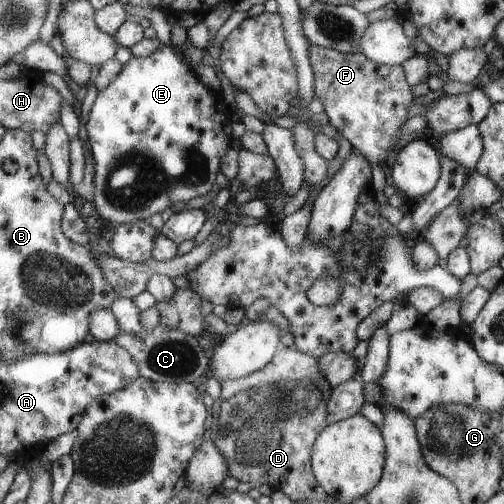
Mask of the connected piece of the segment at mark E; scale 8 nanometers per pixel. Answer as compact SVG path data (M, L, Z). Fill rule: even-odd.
M159 43L158 47L146 57L133 57L121 67L119 74L103 89L96 92L93 105L89 108L87 114L87 121L85 122L86 136L88 138L88 145L90 146L91 156L94 162L93 165L93 184L94 195L92 201L94 202L97 214L113 224L122 225L123 223L145 221L148 216L160 213L164 208L170 206L174 202L187 202L189 198L197 198L209 192L209 188L215 182L215 174L219 170L221 160L229 148L231 138L231 126L229 126L229 114L225 104L221 104L216 92L211 92L207 86L203 86L195 73L188 68L183 57L176 53L170 46Z

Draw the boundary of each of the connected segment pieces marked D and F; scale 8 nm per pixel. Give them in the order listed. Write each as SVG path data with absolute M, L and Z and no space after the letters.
M280 346L277 352L271 357L261 369L256 370L254 373L248 374L246 377L235 379L234 381L220 382L221 394L212 403L212 423L210 427L210 441L218 447L218 451L226 459L226 472L228 476L232 476L238 482L249 482L253 487L258 487L260 484L267 484L271 489L281 490L289 500L293 502L309 499L310 501L324 501L325 499L332 499L326 490L318 483L314 477L313 468L310 466L310 457L313 454L314 441L317 440L318 434L325 428L327 422L326 415L326 402L329 398L332 388L327 379L323 376L322 371L318 369L318 359L311 355L306 355L302 351L297 351L292 346Z
M309 44L307 58L314 78L314 97L322 104L329 124L347 139L352 150L360 152L371 162L383 162L398 138L398 128L407 119L407 109L411 106L413 95L404 77L401 65L389 67L371 62L361 53L338 53L333 49Z

